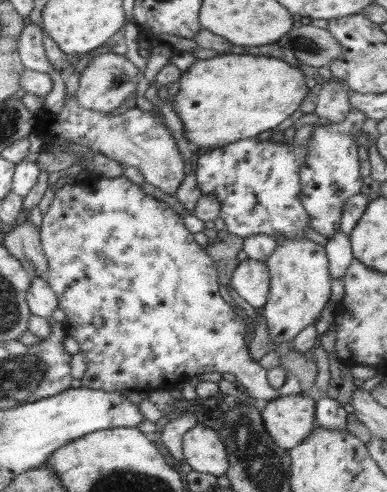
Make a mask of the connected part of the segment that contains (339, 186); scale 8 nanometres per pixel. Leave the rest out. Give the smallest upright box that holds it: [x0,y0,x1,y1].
[299,107,366,239]

